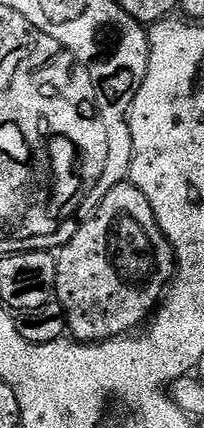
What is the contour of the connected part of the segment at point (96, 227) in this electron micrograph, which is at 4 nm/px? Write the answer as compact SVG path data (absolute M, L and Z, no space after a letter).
M129 182L117 184L108 190L104 202L100 202L94 215L84 221L78 233L60 249L57 257L56 300L66 316L69 335L84 344L96 344L141 329L165 297L176 267L174 248L160 230L148 198L144 198L141 190Z

